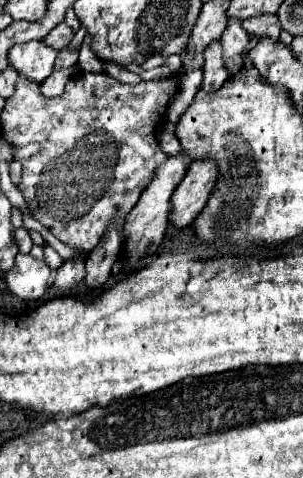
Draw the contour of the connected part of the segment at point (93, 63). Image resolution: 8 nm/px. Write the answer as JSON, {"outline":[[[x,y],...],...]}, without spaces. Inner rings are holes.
{"outline":[[[86,34],[78,56],[78,65],[85,72],[104,73],[103,62],[91,49],[91,36]]]}

